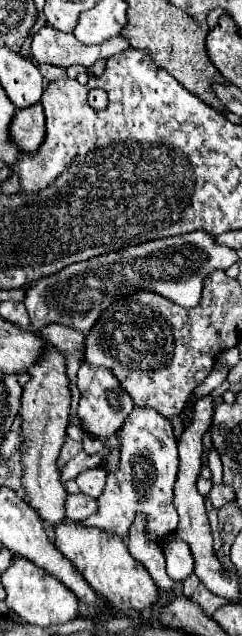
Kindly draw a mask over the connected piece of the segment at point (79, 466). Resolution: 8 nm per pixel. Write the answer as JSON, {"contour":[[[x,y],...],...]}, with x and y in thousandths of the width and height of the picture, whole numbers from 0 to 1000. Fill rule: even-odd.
{"contour":[[[339,708],[331,714],[314,714],[314,717],[248,739],[248,758],[273,761],[281,755],[306,755],[331,742],[347,742],[347,739],[364,739],[364,736],[388,736],[388,733],[413,733],[421,723],[438,720],[438,711],[446,711],[446,708],[430,708],[430,711],[413,711],[413,714],[355,714],[355,711]]]}

